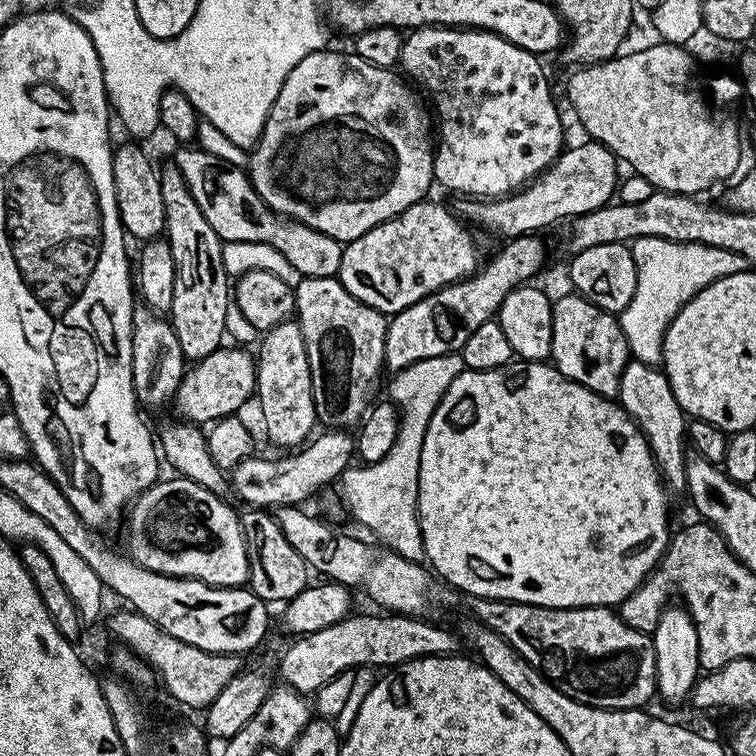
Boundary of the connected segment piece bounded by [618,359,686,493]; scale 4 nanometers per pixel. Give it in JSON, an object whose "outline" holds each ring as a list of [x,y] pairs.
{"outline":[[[629,359],[620,376],[618,403],[627,410],[648,440],[652,457],[656,459],[656,467],[659,468],[665,485],[673,493],[683,493],[686,489],[686,417],[678,406],[678,398],[674,398],[674,390],[667,376],[659,367]]]}

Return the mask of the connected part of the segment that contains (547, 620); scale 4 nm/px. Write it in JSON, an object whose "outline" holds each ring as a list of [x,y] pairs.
{"outline":[[[476,598],[471,601],[471,615],[480,623],[485,624],[490,630],[497,632],[502,638],[506,638],[506,642],[510,642],[510,646],[514,646],[514,650],[518,650],[518,654],[522,654],[522,658],[526,658],[526,662],[539,665],[545,677],[558,690],[562,690],[562,694],[566,694],[570,698],[574,698],[578,702],[582,702],[586,706],[594,706],[595,708],[638,708],[643,709],[644,704],[651,696],[657,695],[656,691],[656,659],[654,658],[654,646],[652,645],[651,635],[647,632],[639,632],[637,628],[626,626],[626,622],[622,622],[622,618],[611,607],[602,608],[543,608],[537,604],[513,604],[511,600],[485,600]]]}

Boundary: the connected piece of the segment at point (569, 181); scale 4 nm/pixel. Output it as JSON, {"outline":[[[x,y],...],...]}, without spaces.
{"outline":[[[587,143],[580,144],[577,148],[570,149],[571,147],[569,147],[567,150],[561,151],[553,164],[544,169],[535,180],[507,196],[461,199],[460,208],[458,207],[459,215],[473,225],[481,224],[482,227],[489,228],[492,232],[501,232],[504,238],[511,238],[536,234],[541,231],[539,228],[548,228],[555,220],[565,219],[564,221],[567,221],[571,217],[590,214],[594,210],[603,208],[618,192],[618,175],[616,176],[618,161],[615,154],[605,144]]]}

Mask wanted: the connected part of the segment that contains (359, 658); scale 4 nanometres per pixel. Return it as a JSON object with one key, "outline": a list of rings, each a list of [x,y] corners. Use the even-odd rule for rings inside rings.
{"outline":[[[350,614],[345,620],[326,626],[326,630],[314,630],[305,636],[297,635],[296,640],[280,656],[280,676],[287,687],[301,694],[315,694],[340,674],[357,666],[371,666],[376,670],[391,670],[397,664],[405,664],[423,656],[450,656],[457,651],[458,636],[448,628],[431,624],[431,619],[402,616],[399,614],[376,614],[380,616],[356,616]]]}

